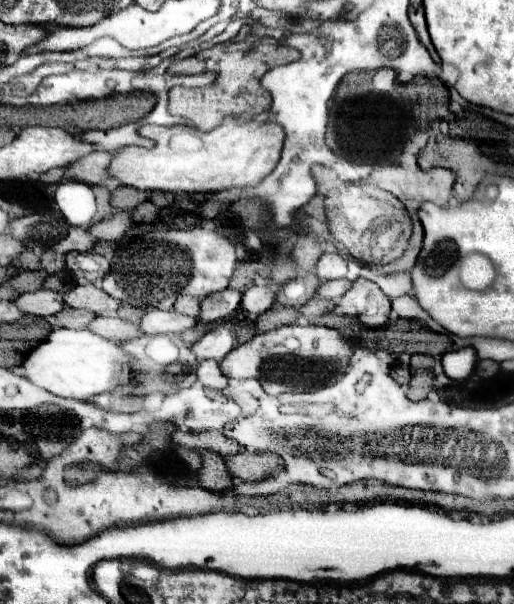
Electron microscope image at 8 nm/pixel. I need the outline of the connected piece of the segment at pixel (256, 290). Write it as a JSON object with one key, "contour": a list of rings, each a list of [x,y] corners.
{"contour":[[[271,284],[251,286],[243,292],[241,308],[251,316],[259,316],[273,306],[273,296],[275,296],[275,288]]]}

